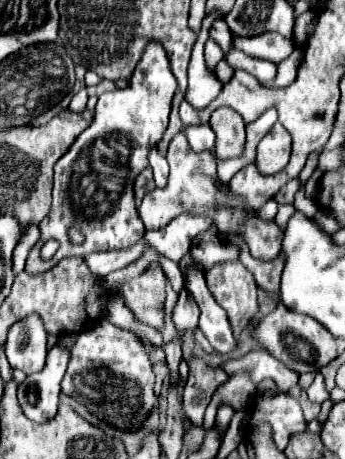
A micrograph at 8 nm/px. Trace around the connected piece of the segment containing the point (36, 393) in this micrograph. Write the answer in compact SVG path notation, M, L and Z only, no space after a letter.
M52 347L48 351L46 367L40 373L28 375L26 383L18 387L18 401L24 415L34 423L50 421L58 411L60 381L68 365L68 351Z

